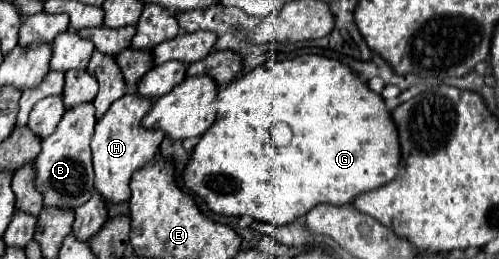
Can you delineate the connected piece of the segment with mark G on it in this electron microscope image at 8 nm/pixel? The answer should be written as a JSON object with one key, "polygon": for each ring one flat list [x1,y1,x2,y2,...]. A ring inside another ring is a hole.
{"polygon":[[299,55,287,61,267,61,255,71,233,79,217,93,213,105,217,117,195,145,183,171,183,183,217,215,249,215,257,221,287,225,305,217,307,211,319,203,351,203,353,197,385,185,399,171,397,129,381,95,369,91,369,87,337,59],[277,125,291,129,289,141,279,141,279,131,271,131,271,127]]}

